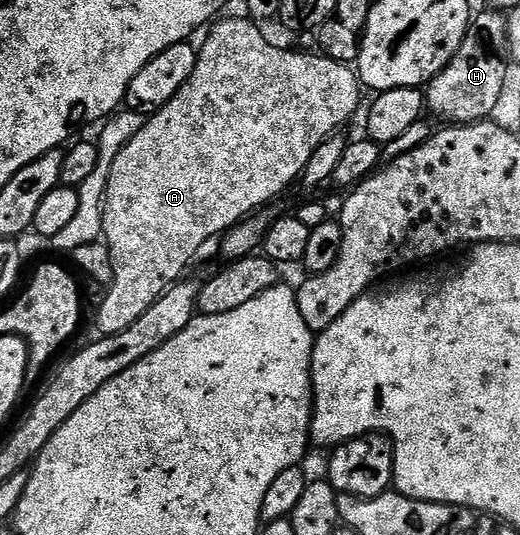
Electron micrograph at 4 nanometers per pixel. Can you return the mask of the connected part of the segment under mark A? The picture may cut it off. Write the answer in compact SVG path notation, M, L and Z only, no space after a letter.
M246 17L226 19L223 23L217 23L215 22L209 28L209 31L211 30L210 40L200 47L196 69L192 73L192 77L188 77L188 81L180 89L180 93L176 93L176 97L172 97L172 101L168 101L168 105L164 105L164 109L149 116L143 122L140 133L136 133L136 137L132 137L132 141L128 141L128 145L124 145L124 149L120 149L120 153L116 153L116 161L112 161L110 180L106 186L106 208L102 210L102 233L104 242L109 245L112 253L114 280L107 289L108 298L105 300L105 304L96 310L99 336L119 335L124 329L128 329L128 325L132 325L132 321L140 321L140 317L144 317L144 313L148 313L148 309L153 303L185 276L182 274L185 273L186 266L193 261L194 254L209 239L217 240L219 236L242 222L243 219L261 212L265 208L262 206L272 202L281 191L288 190L293 183L296 183L302 170L308 165L308 157L312 157L312 153L316 153L318 146L328 136L342 129L342 126L358 111L358 102L361 101L364 91L353 66L338 63L326 58L321 53L303 53L298 49L285 51L284 48L269 43L262 36L261 29L258 28L261 26Z

